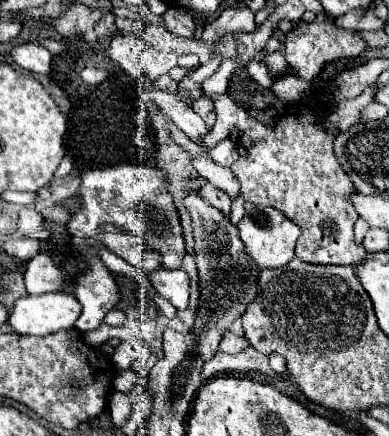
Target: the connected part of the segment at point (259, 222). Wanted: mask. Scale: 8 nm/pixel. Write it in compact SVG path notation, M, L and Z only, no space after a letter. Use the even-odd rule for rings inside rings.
M245 203L245 217L239 221L239 237L247 247L247 253L253 257L253 261L267 269L267 267L285 267L295 257L295 243L301 235L299 225L293 223L293 219L287 219L281 211L273 207L253 205Z

